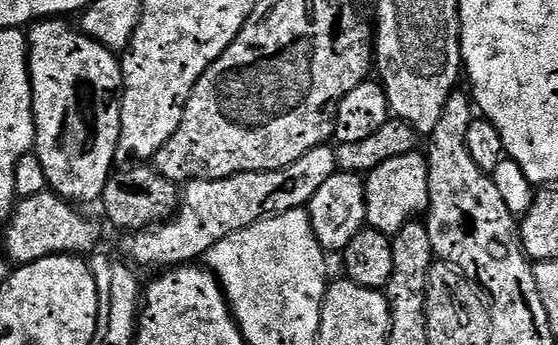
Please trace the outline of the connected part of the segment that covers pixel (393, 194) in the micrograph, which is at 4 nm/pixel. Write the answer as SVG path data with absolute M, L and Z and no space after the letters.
M418 150L408 155L393 157L373 170L366 172L363 185L365 209L367 210L366 226L382 235L394 237L412 217L426 212L429 197L427 185L427 160Z

